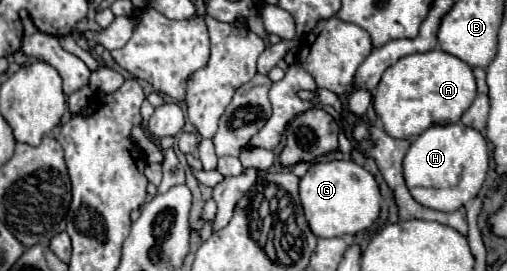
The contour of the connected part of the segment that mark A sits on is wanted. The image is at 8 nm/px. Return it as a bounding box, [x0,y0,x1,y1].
[373,50,475,138]

